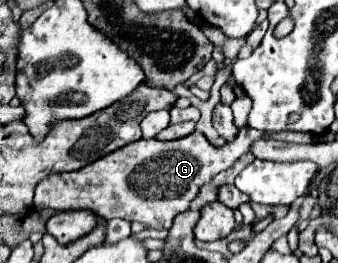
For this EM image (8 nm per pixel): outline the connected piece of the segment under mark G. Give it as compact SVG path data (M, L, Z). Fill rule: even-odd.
M243 127L233 143L225 143L223 147L213 147L201 131L193 131L191 135L175 141L159 141L159 139L139 139L129 143L79 171L69 173L53 173L45 177L35 187L35 207L37 209L91 209L103 219L125 219L139 221L151 229L169 229L171 221L177 213L189 209L189 201L197 195L199 187L211 183L213 177L225 169L229 169L243 153L251 149L257 139L279 139L291 143L315 143L317 137L311 133L265 133L251 127ZM131 175L139 181L139 187L131 185Z

